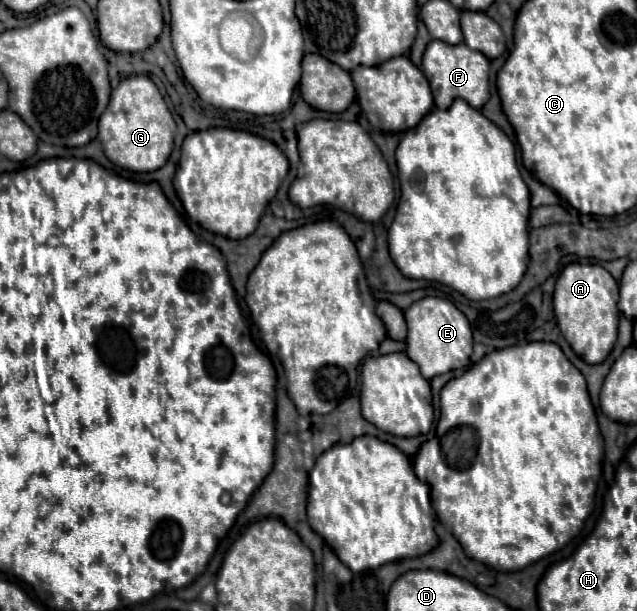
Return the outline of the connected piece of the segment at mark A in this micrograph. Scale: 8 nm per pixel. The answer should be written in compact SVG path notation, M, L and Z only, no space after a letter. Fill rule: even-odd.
M571 263L557 279L553 293L555 319L573 351L587 363L603 363L617 339L619 285L601 265Z

